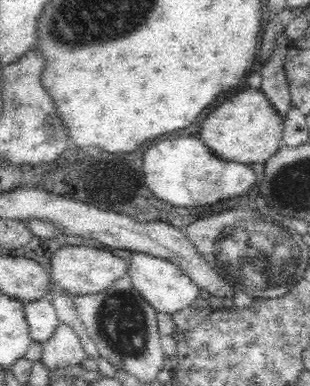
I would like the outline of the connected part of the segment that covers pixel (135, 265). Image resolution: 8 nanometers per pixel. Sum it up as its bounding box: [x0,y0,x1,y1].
[127,252,201,316]

